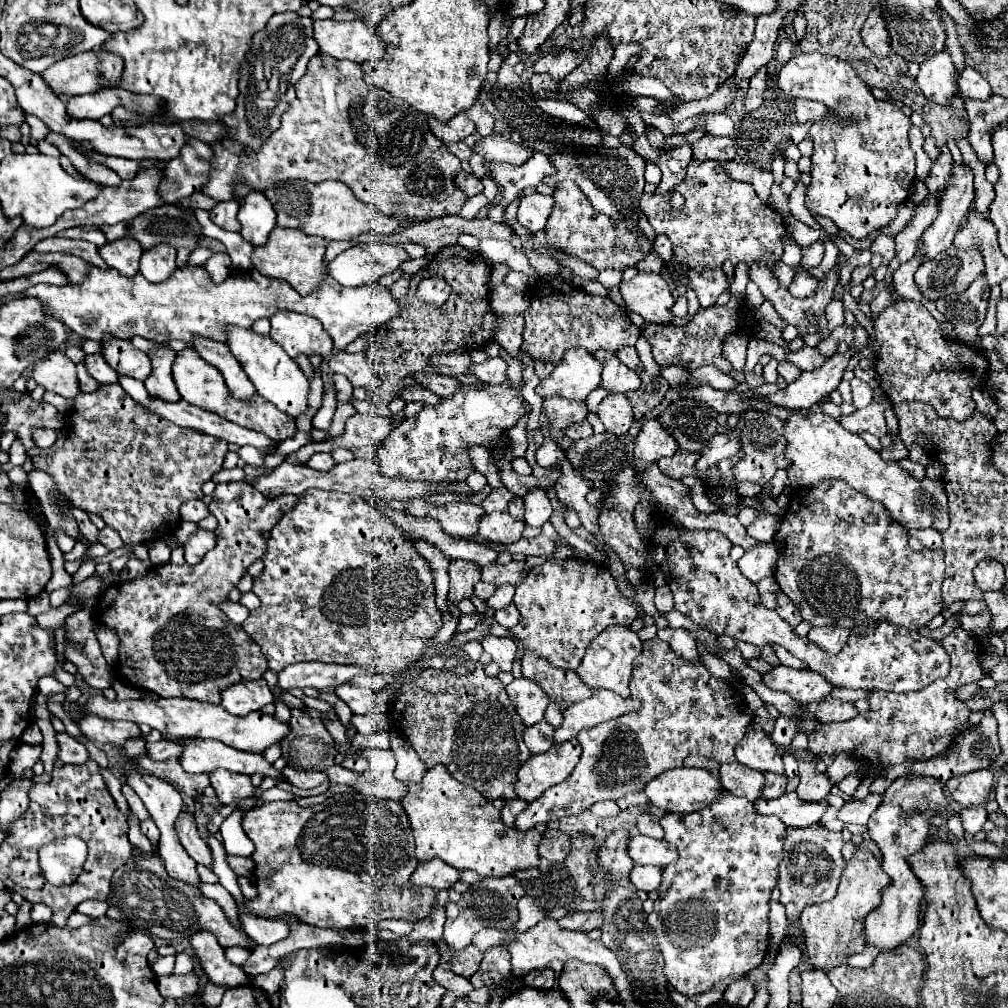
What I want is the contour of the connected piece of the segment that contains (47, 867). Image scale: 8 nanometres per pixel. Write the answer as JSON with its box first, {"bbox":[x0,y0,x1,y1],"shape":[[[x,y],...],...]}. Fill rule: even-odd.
{"bbox":[39,836,87,886],"shape":[[[77,836],[57,838],[39,850],[41,874],[53,886],[67,886],[77,880],[87,858],[87,846]]]}

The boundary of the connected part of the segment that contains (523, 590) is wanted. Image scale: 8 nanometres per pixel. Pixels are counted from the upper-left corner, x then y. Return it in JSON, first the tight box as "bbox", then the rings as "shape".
{"bbox":[511,558,639,670],"shape":[[[577,558],[547,560],[545,564],[531,568],[527,578],[515,590],[515,606],[521,612],[521,622],[511,630],[513,638],[519,640],[523,648],[533,650],[535,654],[549,660],[553,666],[565,668],[565,670],[575,670],[579,666],[581,658],[585,656],[585,648],[599,632],[603,632],[611,624],[631,626],[631,622],[639,614],[637,606],[619,592],[611,572],[605,566],[583,562]]]}

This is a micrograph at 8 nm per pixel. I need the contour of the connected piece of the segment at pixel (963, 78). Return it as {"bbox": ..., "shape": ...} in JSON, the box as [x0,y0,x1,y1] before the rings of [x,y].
{"bbox":[959,68,991,100],"shape":[[[965,68],[959,76],[959,90],[963,96],[973,98],[973,100],[987,100],[991,96],[989,82],[975,72],[973,68]]]}

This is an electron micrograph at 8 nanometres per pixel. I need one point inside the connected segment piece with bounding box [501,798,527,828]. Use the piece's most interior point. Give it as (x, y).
(512, 807)

